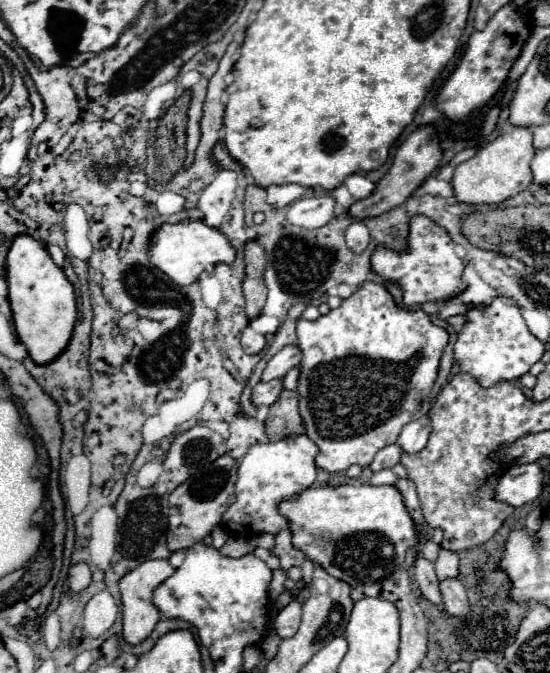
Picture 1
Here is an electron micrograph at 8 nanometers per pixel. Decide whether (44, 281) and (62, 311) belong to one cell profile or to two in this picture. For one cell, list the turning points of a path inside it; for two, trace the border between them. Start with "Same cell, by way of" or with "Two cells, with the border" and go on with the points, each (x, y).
Same cell, by way of (44, 302)

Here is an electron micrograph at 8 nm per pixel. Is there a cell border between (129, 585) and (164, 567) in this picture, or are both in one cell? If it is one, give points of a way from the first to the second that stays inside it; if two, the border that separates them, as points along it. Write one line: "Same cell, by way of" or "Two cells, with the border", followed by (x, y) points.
Same cell, by way of (136, 585)

